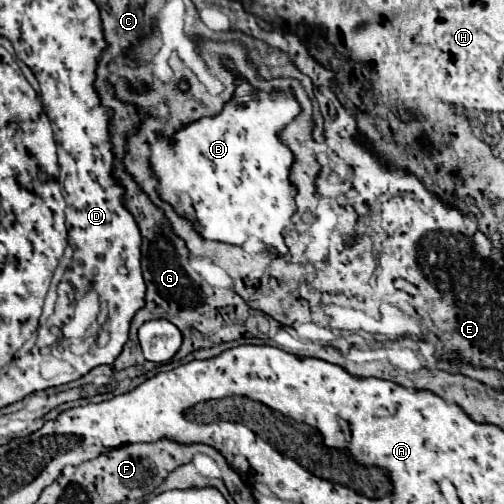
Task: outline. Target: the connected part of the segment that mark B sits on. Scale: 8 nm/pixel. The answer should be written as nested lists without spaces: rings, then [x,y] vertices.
[[[240,82],[232,102],[228,102],[220,116],[202,118],[178,134],[174,134],[174,144],[168,146],[162,138],[156,140],[152,148],[152,168],[160,180],[158,192],[168,200],[178,212],[180,194],[186,194],[192,202],[196,228],[208,240],[220,240],[228,244],[242,246],[248,236],[258,236],[266,246],[274,248],[278,254],[286,254],[288,248],[282,240],[282,228],[288,224],[294,214],[294,188],[288,182],[288,168],[292,162],[292,152],[280,144],[276,132],[280,132],[296,114],[300,112],[298,102],[290,94],[266,94],[252,92],[246,82]]]

